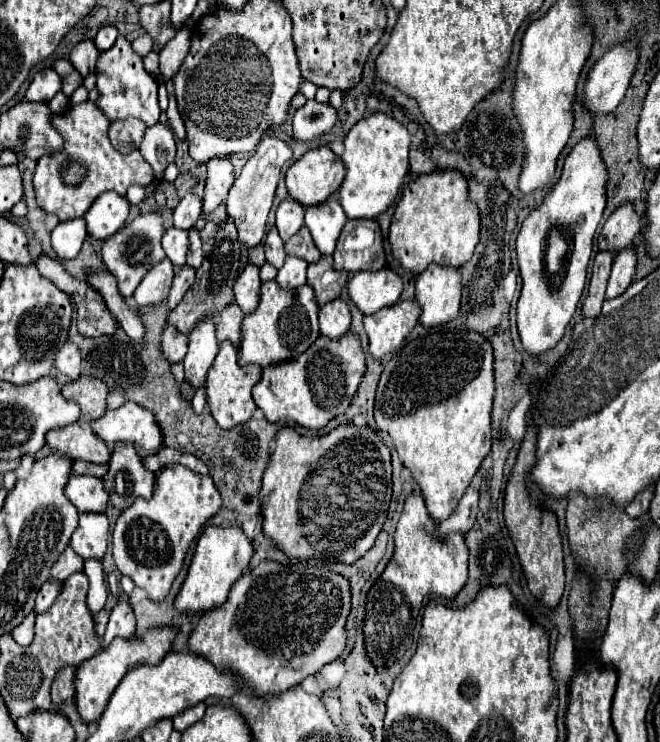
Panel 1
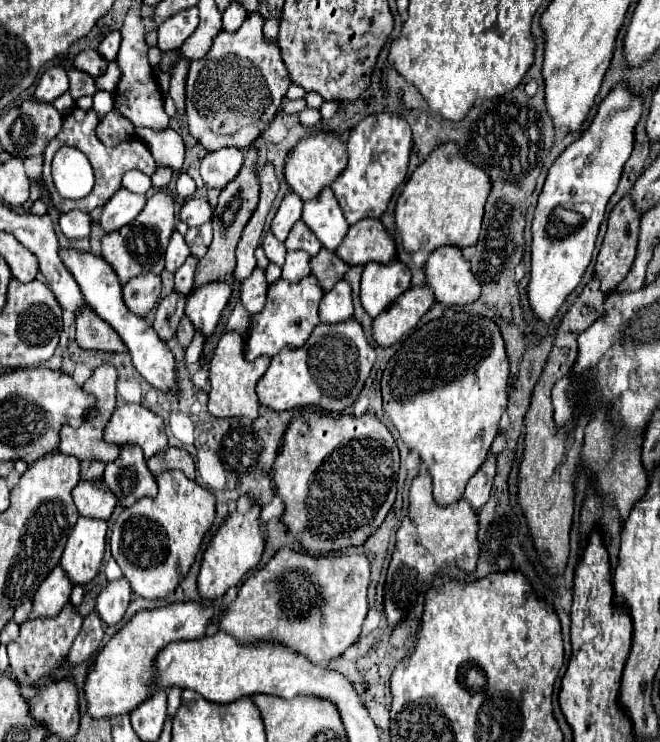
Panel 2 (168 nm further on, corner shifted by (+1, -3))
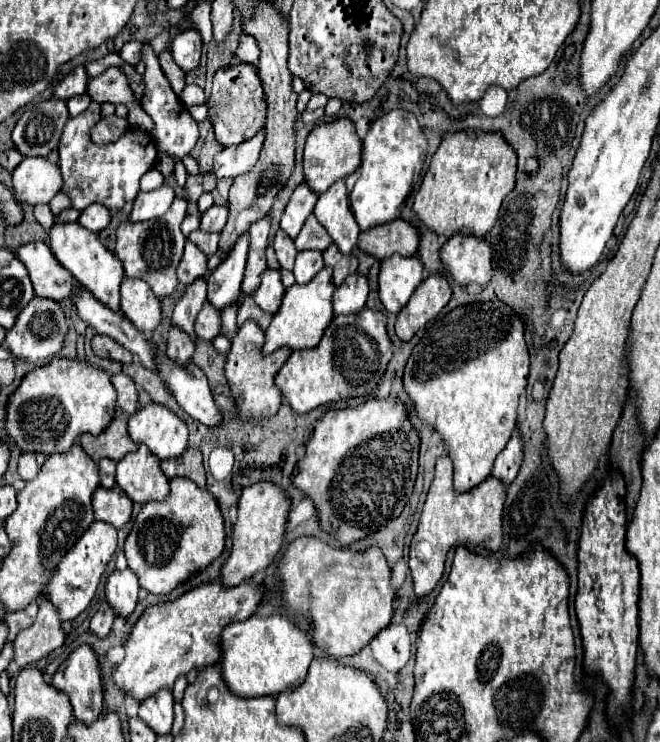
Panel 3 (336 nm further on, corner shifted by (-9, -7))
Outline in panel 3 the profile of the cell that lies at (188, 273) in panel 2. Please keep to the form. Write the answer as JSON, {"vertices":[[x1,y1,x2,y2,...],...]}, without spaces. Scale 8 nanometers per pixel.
{"vertices":[[198,279,192,287,186,289,184,297,176,303,176,309,172,315,172,325,186,331,186,335,190,335,194,343,198,339,194,333,194,321,204,305,204,301,206,301,206,279]]}

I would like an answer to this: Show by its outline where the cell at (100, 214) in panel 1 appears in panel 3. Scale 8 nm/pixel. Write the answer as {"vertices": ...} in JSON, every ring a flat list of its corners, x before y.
{"vertices":[[166,183,154,191,140,191,138,197,134,199,130,221,148,221,164,215,170,209,174,197,176,197,174,189]]}

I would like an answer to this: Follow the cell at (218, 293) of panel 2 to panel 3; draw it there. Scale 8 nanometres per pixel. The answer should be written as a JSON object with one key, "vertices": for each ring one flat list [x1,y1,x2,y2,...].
{"vertices":[[248,231,242,233,230,255,208,275,208,301,216,309,224,309,240,297,240,285,244,277,244,265,248,255]]}

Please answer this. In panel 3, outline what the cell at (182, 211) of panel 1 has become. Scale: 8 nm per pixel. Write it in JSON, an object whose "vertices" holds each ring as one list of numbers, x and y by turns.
{"vertices":[[214,205,214,207,210,207,206,213,202,213,200,229,220,233,220,229,226,225,226,221,228,221,228,207]]}

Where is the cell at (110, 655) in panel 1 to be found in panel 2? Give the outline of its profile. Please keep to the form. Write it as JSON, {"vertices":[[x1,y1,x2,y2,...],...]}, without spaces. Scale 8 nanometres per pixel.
{"vertices":[[196,601,172,603,168,607,136,613,130,619,130,623,124,629,120,629,98,651,92,663,94,669,88,673,86,685,84,685,88,715,94,719,104,719,104,717,124,715,136,709,150,693,144,687,144,681,152,673,152,661,156,659,156,653,172,641,188,641,188,639,204,637,212,617,214,617,214,611,212,609,204,611,202,605]]}

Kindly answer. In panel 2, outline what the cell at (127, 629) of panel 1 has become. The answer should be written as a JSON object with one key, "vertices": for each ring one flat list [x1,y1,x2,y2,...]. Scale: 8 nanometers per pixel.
{"vertices":[[122,577,120,581,108,583,106,589,98,595,96,611,98,611,100,619,104,621,104,625,116,627,120,623,120,619,124,617,130,601,132,601,132,591,130,591,128,581]]}

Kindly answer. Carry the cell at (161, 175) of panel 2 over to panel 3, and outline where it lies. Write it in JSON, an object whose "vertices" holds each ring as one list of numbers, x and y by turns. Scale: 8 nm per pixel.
{"vertices":[[160,153,156,169,158,169,158,171,164,175,164,177,168,177,168,175,174,171,174,161,172,161,172,157,170,157,170,155,164,155,164,153]]}

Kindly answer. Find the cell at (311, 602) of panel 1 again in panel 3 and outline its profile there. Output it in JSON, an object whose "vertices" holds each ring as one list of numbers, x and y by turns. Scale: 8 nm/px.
{"vertices":[[298,537,288,545,278,573,282,577,278,587,284,593,282,609,302,625,314,625,312,639,328,657,338,659,358,653,394,615,396,591,390,585,392,569,380,547,352,551,332,547,318,537]]}

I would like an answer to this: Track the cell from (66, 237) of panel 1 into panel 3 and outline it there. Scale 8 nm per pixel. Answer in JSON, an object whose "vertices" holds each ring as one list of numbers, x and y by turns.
{"vertices":[[90,205,82,211,78,223,94,233,100,233,110,225,110,211,104,205]]}

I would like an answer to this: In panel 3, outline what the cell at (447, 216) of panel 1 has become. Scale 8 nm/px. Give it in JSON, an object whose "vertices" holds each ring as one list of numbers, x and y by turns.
{"vertices":[[446,133,414,197,414,211,426,227,444,239,456,233,484,237,492,229,504,197,514,189,514,173,514,149,502,141,502,133]]}

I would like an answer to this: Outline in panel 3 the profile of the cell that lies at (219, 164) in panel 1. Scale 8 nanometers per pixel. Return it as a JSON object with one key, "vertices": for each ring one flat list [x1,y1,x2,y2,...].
{"vertices":[[260,129,250,141,242,141,240,145,224,147,214,157,214,175,218,179,234,179,246,171,250,171,260,155,264,145,264,129]]}

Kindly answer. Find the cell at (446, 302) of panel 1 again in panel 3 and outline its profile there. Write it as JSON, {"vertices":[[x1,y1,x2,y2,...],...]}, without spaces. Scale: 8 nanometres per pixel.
{"vertices":[[450,237,440,257,456,283,486,285,492,279,492,249,486,237]]}

